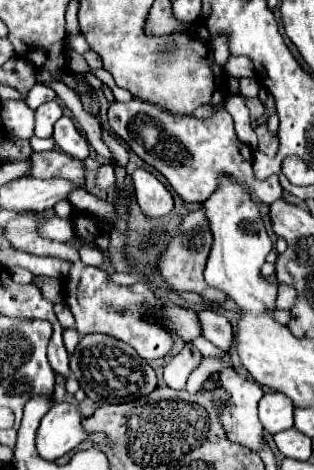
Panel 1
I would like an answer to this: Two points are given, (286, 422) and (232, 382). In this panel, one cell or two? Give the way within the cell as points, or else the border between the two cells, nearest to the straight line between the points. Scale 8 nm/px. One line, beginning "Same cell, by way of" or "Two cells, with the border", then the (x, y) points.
Two cells, with the border (264, 432), (264, 427), (262, 426), (262, 423), (259, 419), (259, 403), (262, 399), (262, 396), (264, 396), (266, 390)

